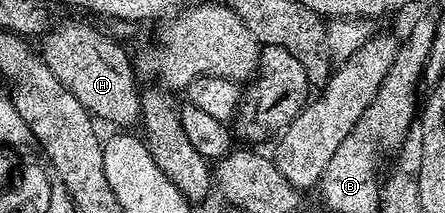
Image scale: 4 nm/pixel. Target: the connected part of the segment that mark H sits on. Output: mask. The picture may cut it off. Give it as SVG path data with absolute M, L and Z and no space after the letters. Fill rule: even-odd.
M84 20L57 23L43 37L44 45L39 45L38 51L46 66L50 66L50 74L54 74L54 78L58 78L58 82L62 82L62 86L82 102L91 116L97 121L117 124L120 130L128 130L131 124L141 123L141 89L136 88L136 72L132 69L132 60L124 49L125 45L104 32L91 28Z

